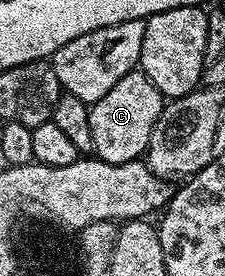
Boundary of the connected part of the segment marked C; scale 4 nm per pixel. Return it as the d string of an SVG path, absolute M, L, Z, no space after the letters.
M140 69L123 76L123 80L119 80L119 84L115 84L115 88L103 96L103 100L89 107L93 154L107 164L138 161L148 151L155 120L159 120L165 104L166 99L162 98L159 88L155 88L155 84L151 84L151 80L147 80Z

